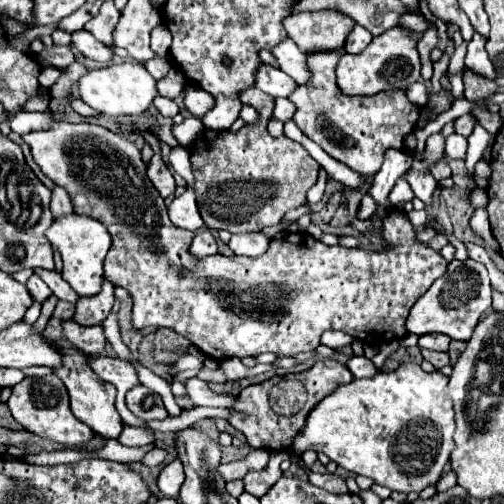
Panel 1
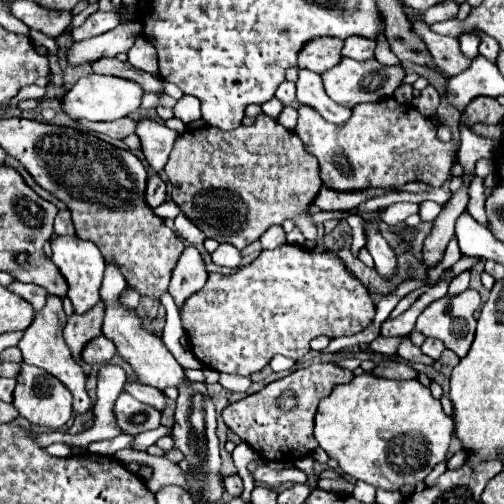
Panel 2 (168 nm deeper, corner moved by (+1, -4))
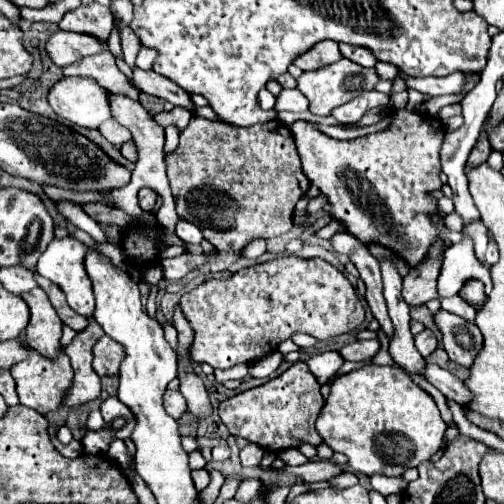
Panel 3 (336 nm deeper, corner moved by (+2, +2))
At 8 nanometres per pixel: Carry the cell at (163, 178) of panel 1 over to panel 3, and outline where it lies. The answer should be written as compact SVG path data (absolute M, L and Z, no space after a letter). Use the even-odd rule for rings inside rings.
M142 188L140 190L140 206L142 206L142 210L146 210L146 212L150 212L152 208L154 208L154 204L156 204L156 200L158 200L158 194L154 192L154 190L150 190L150 188Z

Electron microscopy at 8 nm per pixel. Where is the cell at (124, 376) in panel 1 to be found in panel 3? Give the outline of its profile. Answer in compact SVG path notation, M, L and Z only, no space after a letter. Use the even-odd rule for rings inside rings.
M166 390L164 392L164 408L172 418L180 418L186 412L186 400L180 392Z

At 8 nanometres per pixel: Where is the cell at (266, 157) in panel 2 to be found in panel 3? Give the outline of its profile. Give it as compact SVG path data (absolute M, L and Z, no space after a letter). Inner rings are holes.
M192 116L190 124L180 132L178 148L166 156L166 164L178 216L200 226L204 238L220 252L242 252L256 238L286 234L292 228L296 202L310 190L306 174L300 170L292 132L280 120L240 128L220 120Z

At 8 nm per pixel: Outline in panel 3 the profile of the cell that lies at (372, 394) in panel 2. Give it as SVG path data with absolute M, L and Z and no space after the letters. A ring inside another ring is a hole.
M366 364L332 384L330 396L318 414L316 430L334 452L348 456L350 470L366 476L402 476L404 470L430 460L442 448L446 422L432 396L414 384L406 372Z

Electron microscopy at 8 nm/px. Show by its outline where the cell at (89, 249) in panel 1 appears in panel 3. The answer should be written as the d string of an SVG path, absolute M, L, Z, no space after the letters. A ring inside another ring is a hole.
M72 236L66 238L54 238L48 248L44 250L44 254L38 260L38 272L48 278L50 282L58 284L62 288L62 292L66 294L66 300L70 304L70 308L82 316L90 316L94 310L94 298L92 298L92 282L88 282L88 272L84 270L84 254L88 254L88 246L78 242Z

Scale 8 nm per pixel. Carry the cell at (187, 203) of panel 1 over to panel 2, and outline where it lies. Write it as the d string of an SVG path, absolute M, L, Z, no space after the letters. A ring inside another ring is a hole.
M179 214L175 218L175 230L185 242L189 242L193 246L201 246L205 240L205 234L189 218L185 218L185 214Z

